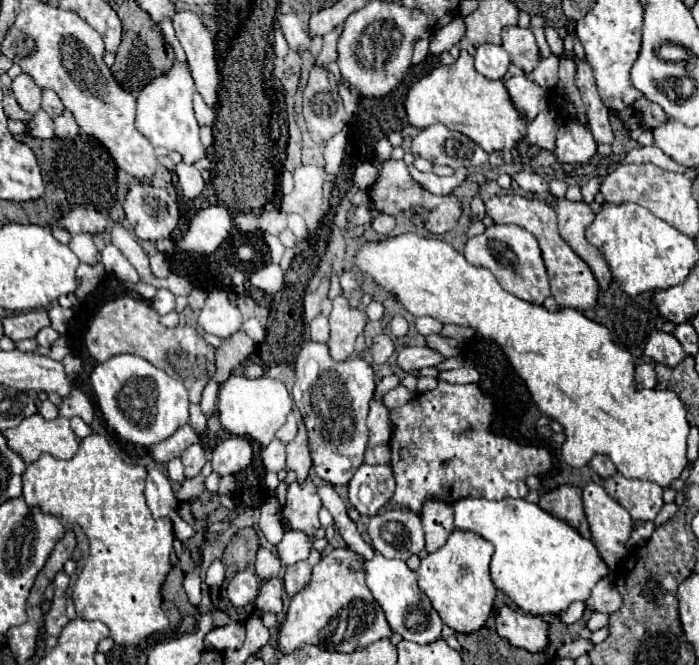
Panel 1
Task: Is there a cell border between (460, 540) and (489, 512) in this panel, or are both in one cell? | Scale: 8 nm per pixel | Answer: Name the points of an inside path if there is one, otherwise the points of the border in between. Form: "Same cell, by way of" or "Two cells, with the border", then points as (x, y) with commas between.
Two cells, with the border (455, 528), (474, 532), (476, 535), (480, 535), (480, 537), (492, 543), (495, 551), (492, 555), (489, 570), (492, 583), (494, 583), (497, 590)

